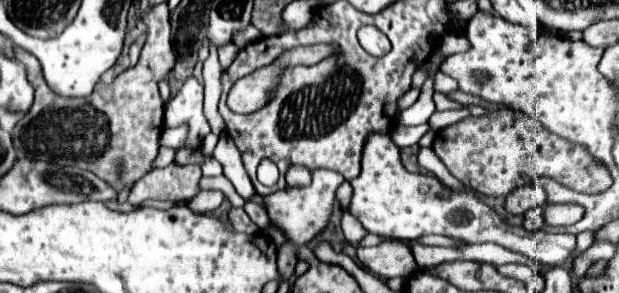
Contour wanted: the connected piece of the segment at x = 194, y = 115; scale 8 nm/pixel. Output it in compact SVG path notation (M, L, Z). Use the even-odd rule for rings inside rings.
M190 75L178 95L166 105L164 113L164 127L176 127L180 123L188 123L188 141L192 141L192 147L198 149L202 145L202 139L210 133L210 123L202 109L204 101L204 85Z

